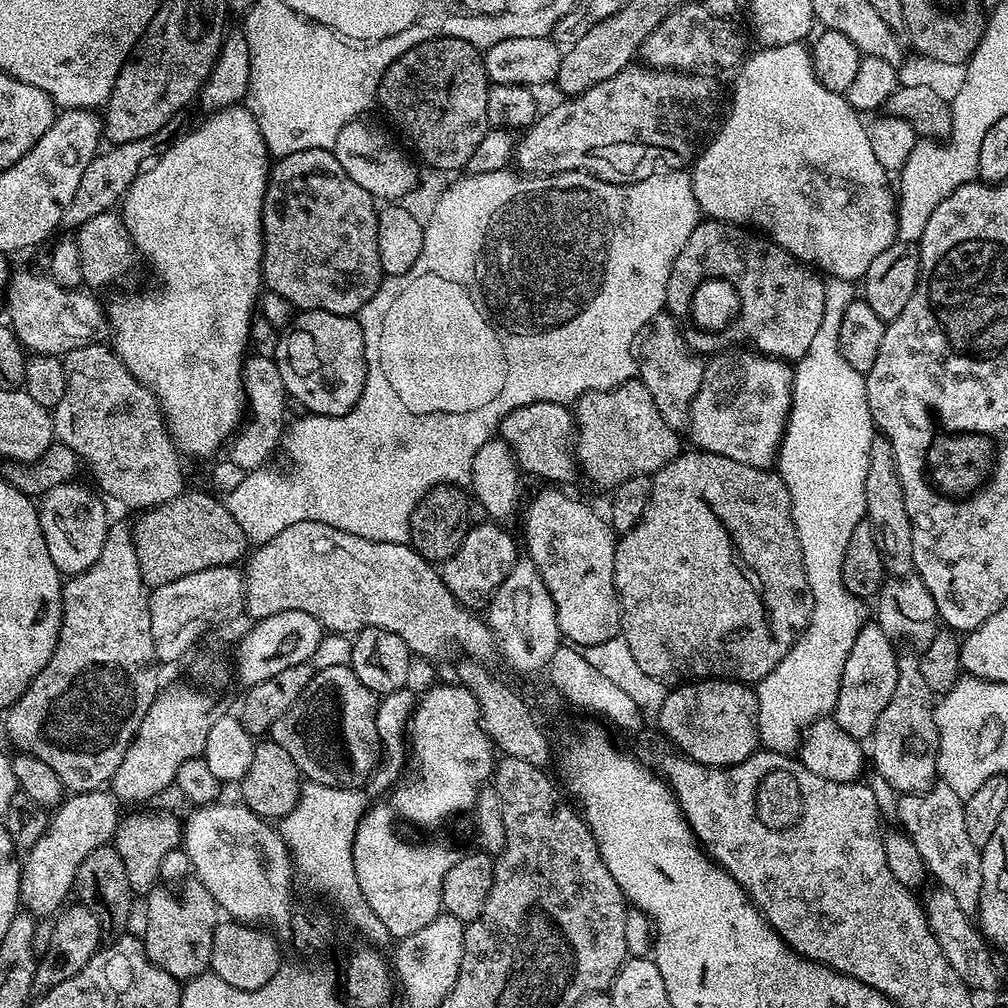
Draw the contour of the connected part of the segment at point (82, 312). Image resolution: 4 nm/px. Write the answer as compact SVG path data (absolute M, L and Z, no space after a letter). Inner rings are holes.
M20 270L16 273L16 271L9 277L8 287L5 291L6 295L6 304L8 306L8 314L10 318L8 318L10 326L16 336L19 338L22 345L24 345L25 349L28 349L31 353L35 355L45 355L45 356L65 356L72 349L81 348L84 345L92 344L92 343L101 343L105 341L110 334L111 328L108 324L108 317L105 305L101 302L98 302L97 298L93 293L83 289L73 289L62 287L55 279L51 277L51 275L44 274L41 276L40 273L34 270Z

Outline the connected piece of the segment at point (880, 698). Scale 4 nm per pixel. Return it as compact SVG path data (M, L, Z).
M865 623L850 650L850 658L846 658L846 666L842 670L842 678L838 686L838 702L834 713L838 726L842 726L842 730L846 730L846 734L850 734L855 740L867 741L878 722L878 714L882 714L882 710L886 710L886 702L890 702L890 697L894 695L894 686L897 682L898 653L896 647L890 642L890 638L886 638L886 634L879 624Z

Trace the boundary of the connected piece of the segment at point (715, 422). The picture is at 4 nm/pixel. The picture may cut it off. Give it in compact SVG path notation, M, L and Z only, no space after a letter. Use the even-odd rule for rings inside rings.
M740 348L733 352L721 350L705 363L702 386L698 386L698 394L692 403L686 433L696 443L693 445L699 451L718 454L722 458L734 458L734 462L742 462L742 466L771 469L777 463L784 428L788 425L794 372L785 361L778 360L775 356L765 356L756 350Z

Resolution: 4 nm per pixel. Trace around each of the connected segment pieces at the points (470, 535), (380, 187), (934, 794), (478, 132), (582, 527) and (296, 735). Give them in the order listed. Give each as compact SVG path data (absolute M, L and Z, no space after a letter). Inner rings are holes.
M480 522L473 523L472 529L466 534L466 538L462 542L462 546L458 546L458 550L454 550L454 554L450 559L443 561L442 575L446 586L454 598L463 604L464 607L473 610L480 610L487 605L488 601L492 599L493 594L498 590L498 586L502 586L502 582L508 574L510 574L513 566L515 566L518 559L516 553L516 544L518 548L518 540L507 532L507 527L501 526L496 522L484 522L488 524L480 524Z
M363 119L350 121L338 133L334 149L342 170L380 202L396 202L416 184L416 168L408 161L409 153L392 145L392 140L384 132L379 132L372 124L363 124Z
M937 782L923 794L904 794L897 802L899 825L912 840L921 855L927 875L936 879L939 887L950 890L958 906L972 918L979 913L982 894L982 851L970 838L966 838L966 814L964 801L942 782Z
M436 36L432 40L427 40L418 46L414 46L410 50L406 50L406 54L402 54L393 64L391 64L391 66L389 66L380 83L378 104L381 104L381 106L384 107L385 114L388 115L398 127L400 127L401 134L412 143L413 149L411 148L411 151L413 153L416 151L417 154L420 155L432 168L441 168L444 172L452 172L455 168L459 168L460 170L465 167L470 160L470 156L474 154L474 150L478 148L478 144L482 142L483 136L489 132L490 125L488 122L488 115L486 114L486 102L488 101L489 87L490 81L486 74L486 70L484 69L484 57L479 49L459 38Z
M556 488L542 489L541 492L538 493L537 496L534 497L533 500L529 502L528 513L526 513L524 516L524 540L522 536L522 544L523 544L523 547L524 547L524 544L526 547L528 547L528 552L526 552L527 559L532 560L534 564L538 566L538 570L542 574L542 580L546 582L546 590L550 590L550 598L554 602L554 610L556 611L556 617L558 618L558 626L560 627L561 637L563 637L563 639L567 641L567 643L569 640L569 642L572 644L578 644L577 646L579 646L581 649L590 647L590 646L596 646L598 645L598 643L607 642L611 639L614 639L614 637L620 635L620 599L618 598L618 594L616 593L616 587L614 586L614 554L616 553L616 542L617 542L618 536L617 536L617 533L613 532L611 523L609 523L609 521L605 519L605 517L601 515L601 513L600 513L600 516L598 513L595 512L594 509L591 508L590 505L583 504L582 501L575 500L574 497L567 496L566 493L559 492L559 490Z
M326 666L313 675L306 690L302 690L302 694L294 702L294 706L290 706L290 710L286 710L286 714L282 714L278 722L274 722L270 738L278 742L278 746L282 746L286 754L290 754L290 758L294 758L294 766L298 766L305 781L325 784L331 788L356 788L363 780L365 783L371 777L382 760L376 725L377 703L377 693L358 682L358 674L354 674L351 666Z

